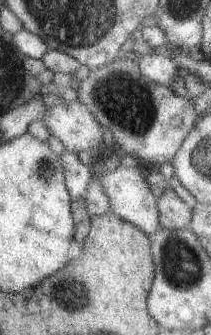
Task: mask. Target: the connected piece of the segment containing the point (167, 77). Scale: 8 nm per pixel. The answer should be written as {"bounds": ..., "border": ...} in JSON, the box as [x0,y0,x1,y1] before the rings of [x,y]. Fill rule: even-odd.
{"bounds":[135,51,180,86],"border":[[[149,51],[135,57],[140,76],[145,76],[153,86],[169,86],[180,70],[177,60],[170,58],[168,52]]]}

